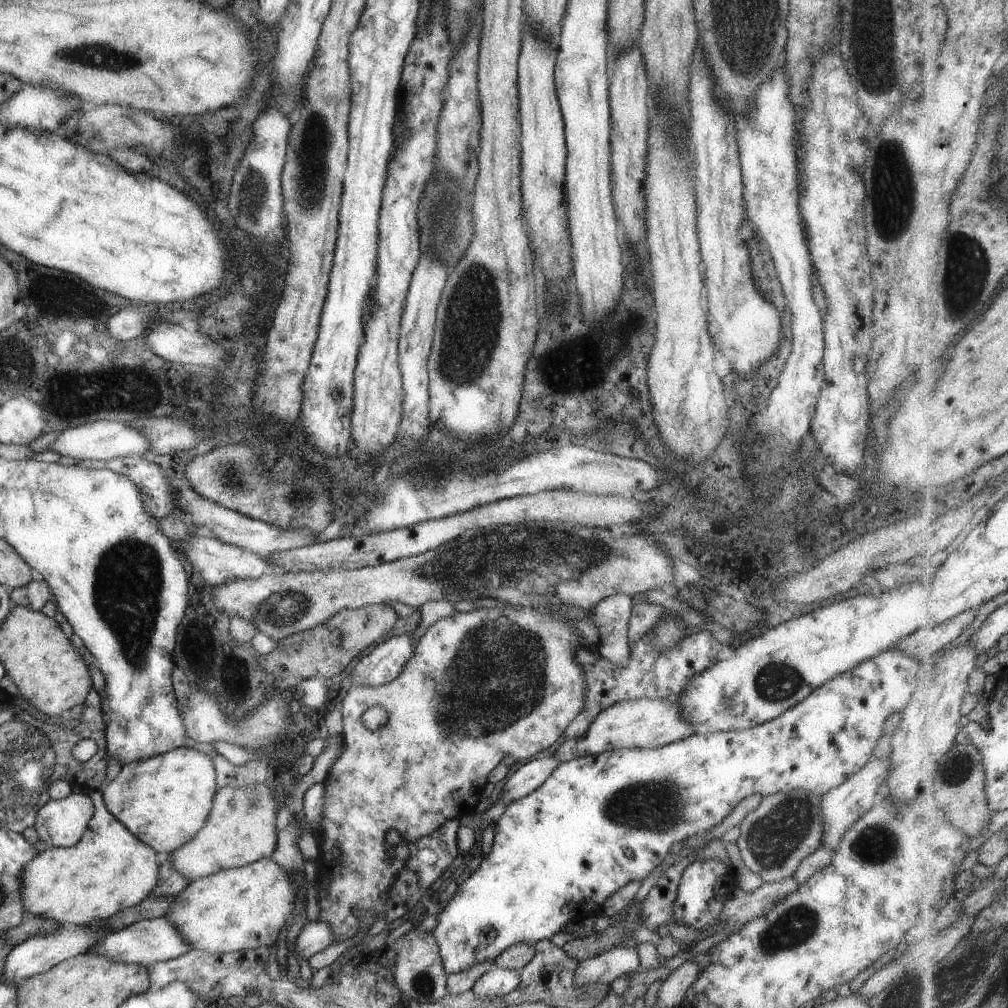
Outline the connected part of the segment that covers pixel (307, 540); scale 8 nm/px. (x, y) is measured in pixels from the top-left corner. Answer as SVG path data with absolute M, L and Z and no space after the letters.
M178 490L178 503L180 507L187 513L195 525L198 525L208 536L213 536L221 543L231 544L247 551L255 552L259 557L269 557L270 555L287 551L290 549L299 549L307 547L311 544L319 543L321 534L317 534L311 528L295 528L295 524L291 522L286 525L271 524L241 516L241 514L225 510L225 508L215 505L191 490Z

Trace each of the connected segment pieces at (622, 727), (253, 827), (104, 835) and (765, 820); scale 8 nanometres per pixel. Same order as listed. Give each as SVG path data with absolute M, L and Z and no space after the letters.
M625 700L599 712L582 736L565 740L553 755L559 763L563 763L573 758L594 756L619 748L658 748L692 736L693 733L694 726L684 720L677 702Z
M257 783L232 788L223 786L212 799L205 824L192 840L169 854L172 868L189 882L222 869L238 868L269 857L276 848L275 804L261 804L255 799Z
M89 791L88 796L93 802L94 814L81 839L69 847L47 847L24 869L20 896L23 897L24 910L27 913L50 918L58 924L87 925L105 921L109 916L138 904L149 896L157 885L159 866L155 860L156 853L141 840L132 836L129 830L105 809L100 791Z
M795 788L789 791L778 791L775 793L770 793L762 798L761 802L751 810L744 818L741 820L741 823L738 825L740 829L740 836L737 838L735 846L739 849L739 855L741 856L741 861L743 865L747 867L753 874L756 874L760 879L761 883L773 883L788 877L793 877L797 866L801 863L801 860L808 856L813 850L816 850L820 843L822 842L822 833L823 833L823 824L824 820L820 812L820 801L823 795L816 793L811 793L808 791L803 791L799 788Z

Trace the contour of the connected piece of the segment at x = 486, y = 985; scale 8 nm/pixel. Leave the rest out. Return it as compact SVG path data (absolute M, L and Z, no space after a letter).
M493 966L475 982L470 992L485 999L498 997L514 990L519 985L519 982L520 974L518 970Z

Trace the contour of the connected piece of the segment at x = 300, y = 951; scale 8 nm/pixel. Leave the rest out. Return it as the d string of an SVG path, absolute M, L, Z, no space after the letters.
M321 921L307 922L295 940L294 952L297 960L307 962L313 954L337 943L332 928Z

